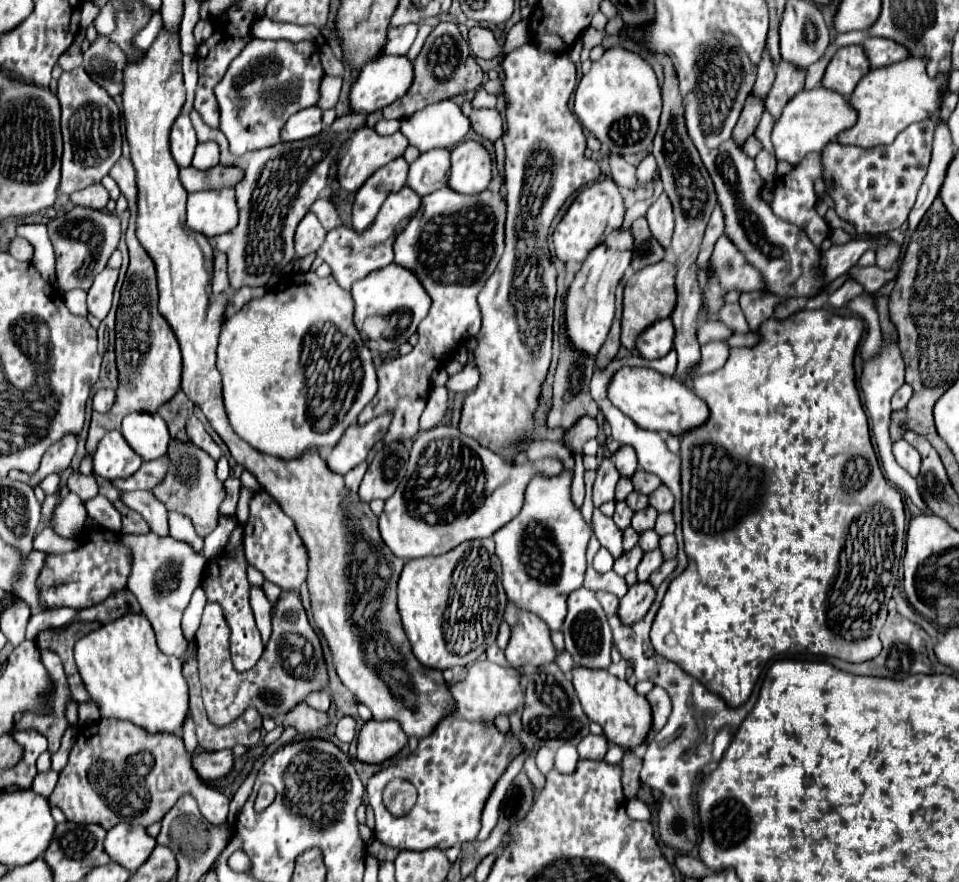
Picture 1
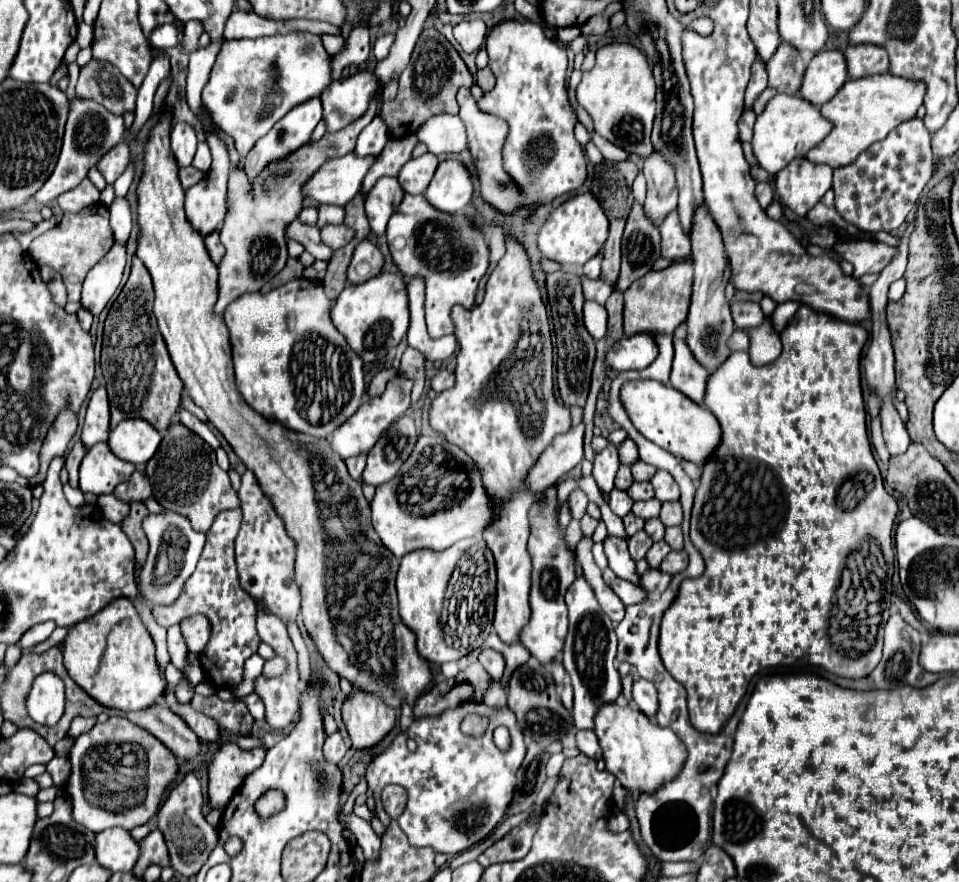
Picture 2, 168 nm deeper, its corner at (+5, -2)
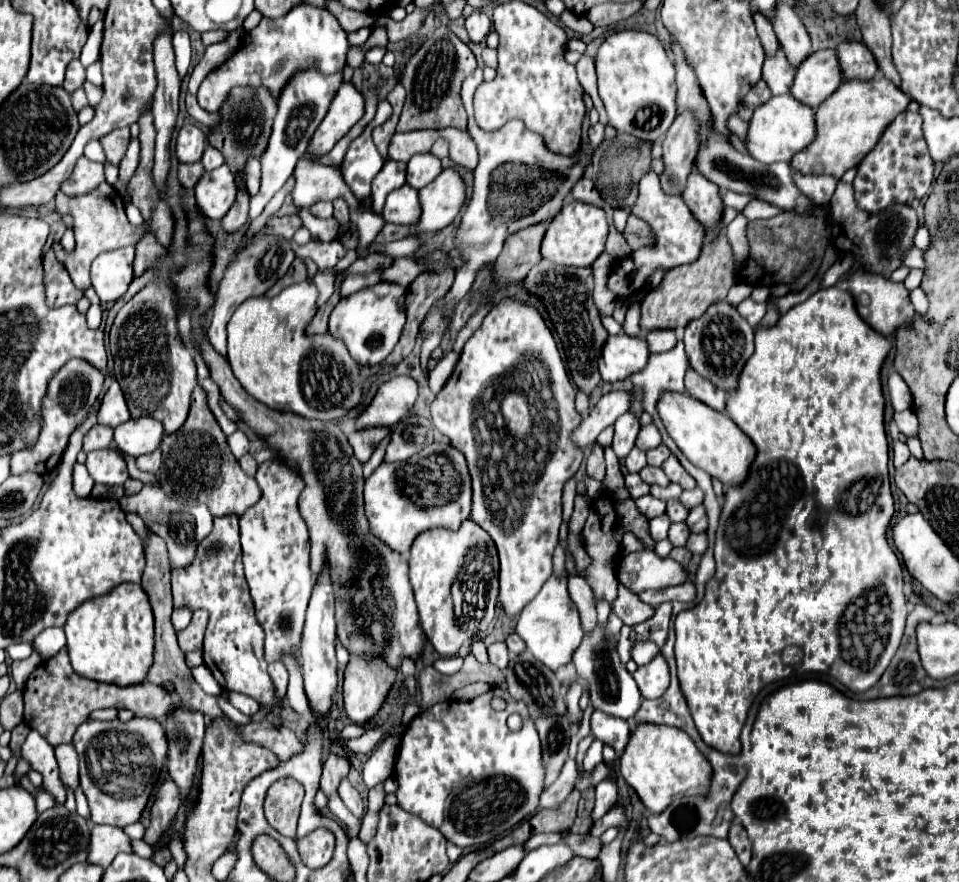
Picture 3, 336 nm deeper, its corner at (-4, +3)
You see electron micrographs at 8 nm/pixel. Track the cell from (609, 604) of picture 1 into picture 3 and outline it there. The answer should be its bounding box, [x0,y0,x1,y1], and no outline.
[612,586,654,626]

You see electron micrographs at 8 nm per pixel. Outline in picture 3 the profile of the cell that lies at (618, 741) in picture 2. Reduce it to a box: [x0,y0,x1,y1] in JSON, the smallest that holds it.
[620,724,712,814]

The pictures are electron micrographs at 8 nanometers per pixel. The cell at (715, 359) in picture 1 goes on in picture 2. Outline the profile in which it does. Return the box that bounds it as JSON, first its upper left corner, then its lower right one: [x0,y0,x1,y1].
[729,331,749,351]

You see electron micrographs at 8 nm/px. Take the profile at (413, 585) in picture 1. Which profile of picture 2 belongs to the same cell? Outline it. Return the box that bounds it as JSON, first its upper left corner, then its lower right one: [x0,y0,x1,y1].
[397,539,475,663]

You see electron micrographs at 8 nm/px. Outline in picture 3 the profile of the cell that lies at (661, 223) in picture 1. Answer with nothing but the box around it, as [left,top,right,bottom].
[660,114,698,196]

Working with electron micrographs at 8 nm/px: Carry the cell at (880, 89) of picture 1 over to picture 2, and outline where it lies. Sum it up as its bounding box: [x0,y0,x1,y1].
[805,73,925,167]

